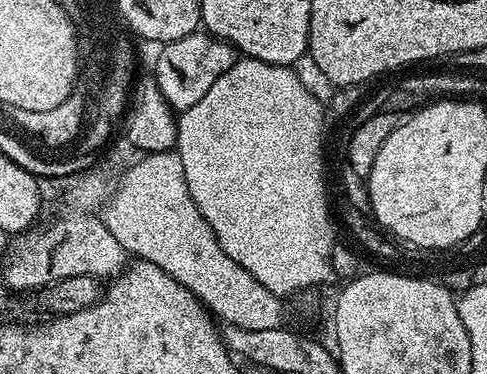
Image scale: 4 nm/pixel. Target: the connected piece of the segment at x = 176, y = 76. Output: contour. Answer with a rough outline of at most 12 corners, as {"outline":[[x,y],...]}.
{"outline":[[198,30],[164,45],[156,84],[176,112],[195,106],[237,61]]}

